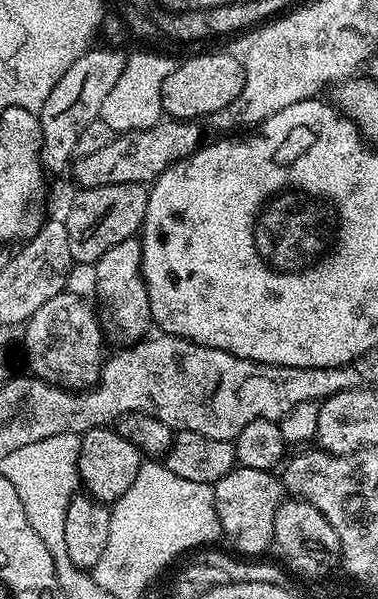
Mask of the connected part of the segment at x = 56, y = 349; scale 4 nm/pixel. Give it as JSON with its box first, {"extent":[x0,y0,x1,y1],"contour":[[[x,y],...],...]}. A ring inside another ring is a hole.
{"extent":[23,290,105,390],"contour":[[[64,290],[57,298],[49,298],[37,314],[26,322],[23,348],[27,351],[27,364],[38,380],[68,390],[86,390],[98,385],[103,372],[105,341],[94,307],[90,308],[77,293]]]}

